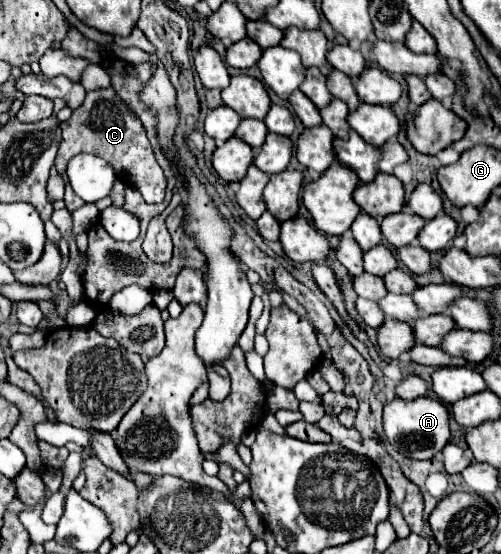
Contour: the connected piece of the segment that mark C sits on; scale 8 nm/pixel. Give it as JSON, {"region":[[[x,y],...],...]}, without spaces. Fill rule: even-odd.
{"region":[[[108,88],[108,90],[88,92],[82,106],[76,108],[72,118],[62,122],[60,128],[62,128],[62,144],[60,144],[60,150],[56,156],[56,170],[60,176],[64,174],[64,168],[72,156],[90,152],[90,154],[96,154],[96,156],[104,158],[106,162],[110,162],[116,170],[118,180],[128,186],[134,186],[144,196],[146,202],[164,200],[166,178],[154,158],[154,152],[150,148],[142,122],[122,102],[122,98],[114,90]]]}

